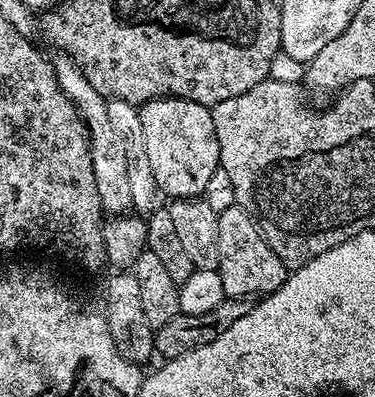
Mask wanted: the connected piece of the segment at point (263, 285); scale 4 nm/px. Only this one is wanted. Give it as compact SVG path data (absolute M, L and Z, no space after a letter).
M235 206L218 214L218 241L220 242L220 258L217 269L220 282L224 282L226 297L269 296L286 281L288 275L286 264L280 262L280 258L276 258L276 250L268 246L268 242L258 228L258 223L243 208Z

